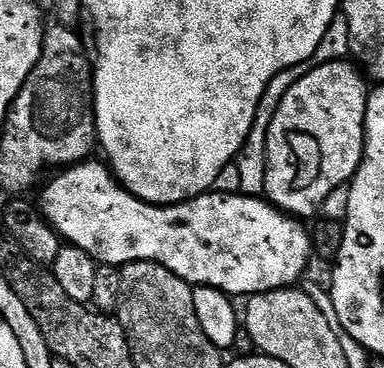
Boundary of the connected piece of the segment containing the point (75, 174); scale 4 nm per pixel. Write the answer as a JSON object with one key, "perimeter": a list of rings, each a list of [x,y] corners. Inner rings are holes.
{"perimeter":[[[83,161],[74,164],[57,172],[58,175],[46,188],[42,191],[42,203],[40,202],[40,210],[46,216],[46,220],[50,222],[51,227],[58,232],[59,236],[69,246],[84,249],[84,253],[88,253],[94,262],[99,265],[108,267],[117,267],[119,269],[126,266],[127,263],[139,263],[140,261],[148,261],[149,263],[159,263],[164,265],[164,269],[168,269],[172,273],[176,273],[176,277],[180,277],[185,283],[194,287],[211,287],[217,291],[224,292],[225,295],[231,297],[249,297],[251,295],[259,295],[265,291],[280,291],[290,289],[295,286],[294,283],[306,271],[306,266],[312,260],[312,248],[310,246],[310,233],[305,226],[301,227],[299,220],[295,216],[286,214],[285,211],[278,210],[273,203],[265,198],[257,195],[244,195],[235,193],[232,195],[224,195],[221,193],[207,193],[205,195],[197,195],[195,199],[189,199],[183,203],[170,203],[167,207],[160,207],[157,203],[145,203],[143,199],[137,199],[134,194],[127,191],[121,183],[114,177],[114,172],[110,170],[105,162],[94,163],[95,161]]]}

